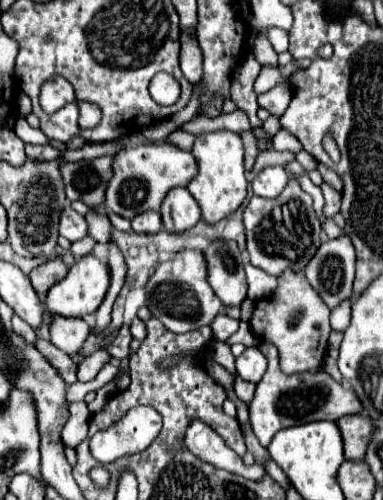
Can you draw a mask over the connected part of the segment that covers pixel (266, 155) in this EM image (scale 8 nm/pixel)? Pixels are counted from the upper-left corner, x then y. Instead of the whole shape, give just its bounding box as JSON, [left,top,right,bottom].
[253,149,296,173]

